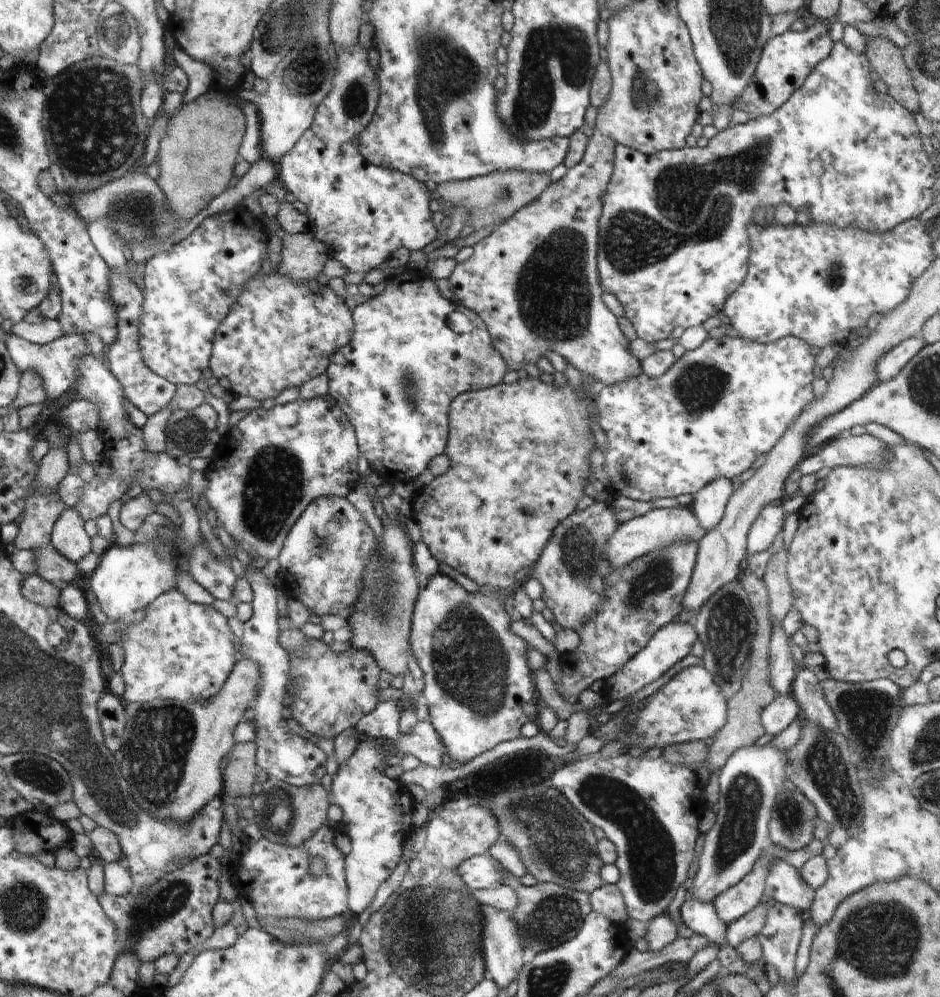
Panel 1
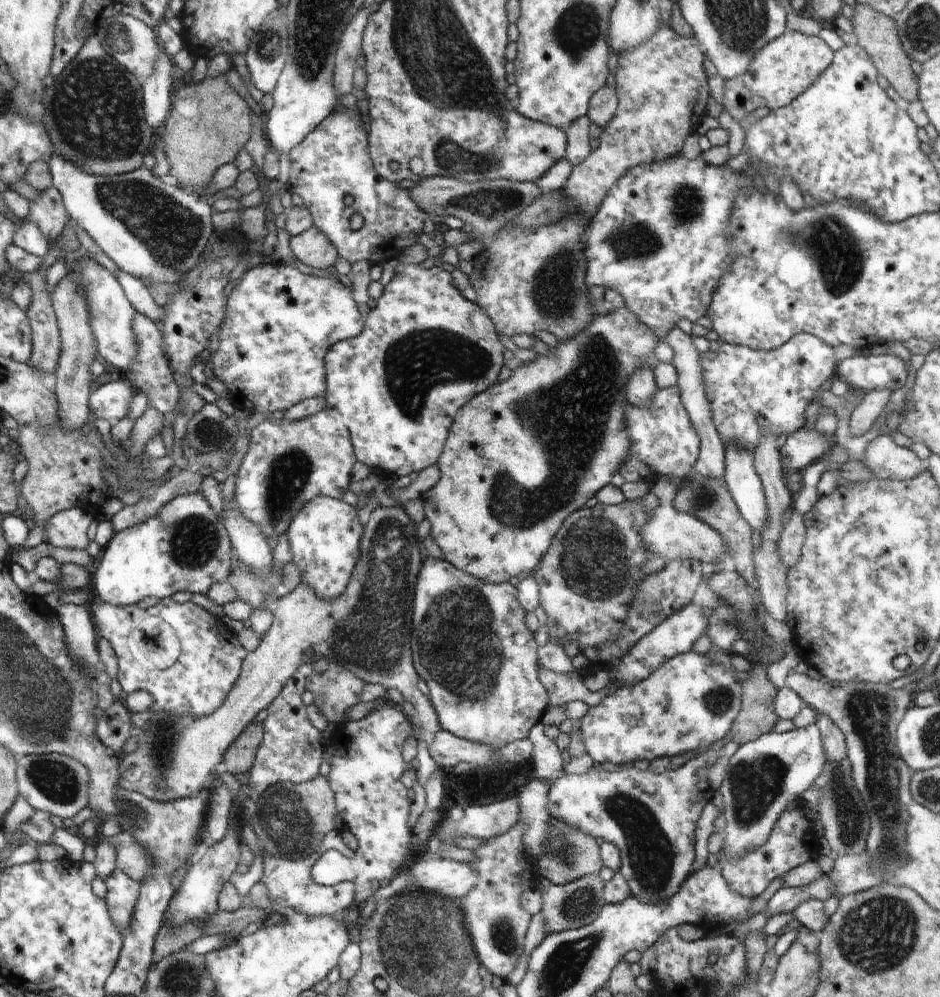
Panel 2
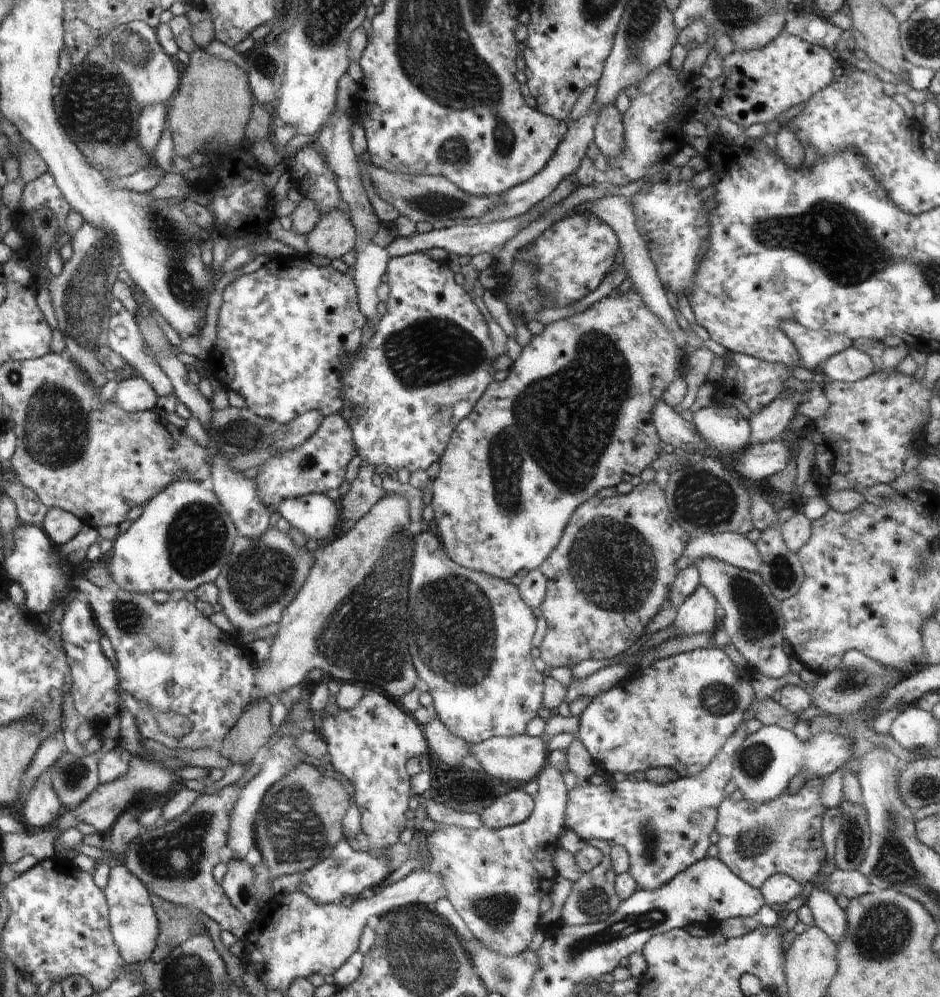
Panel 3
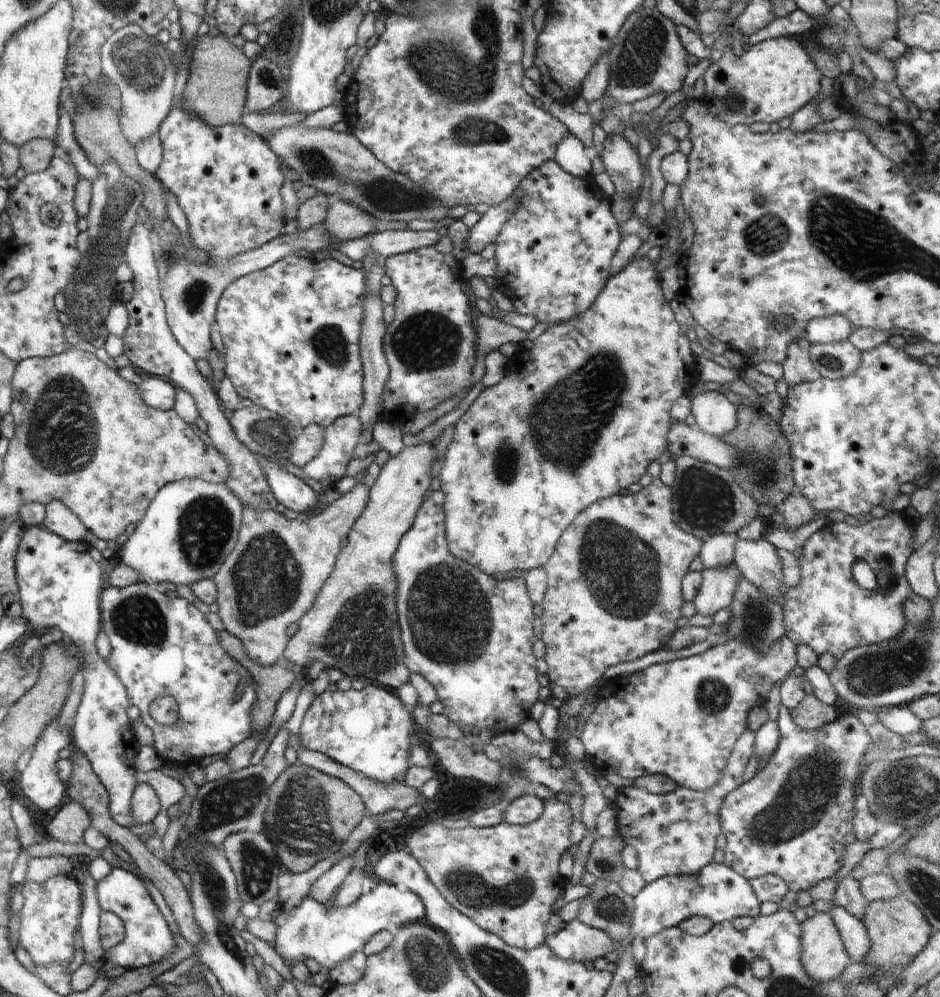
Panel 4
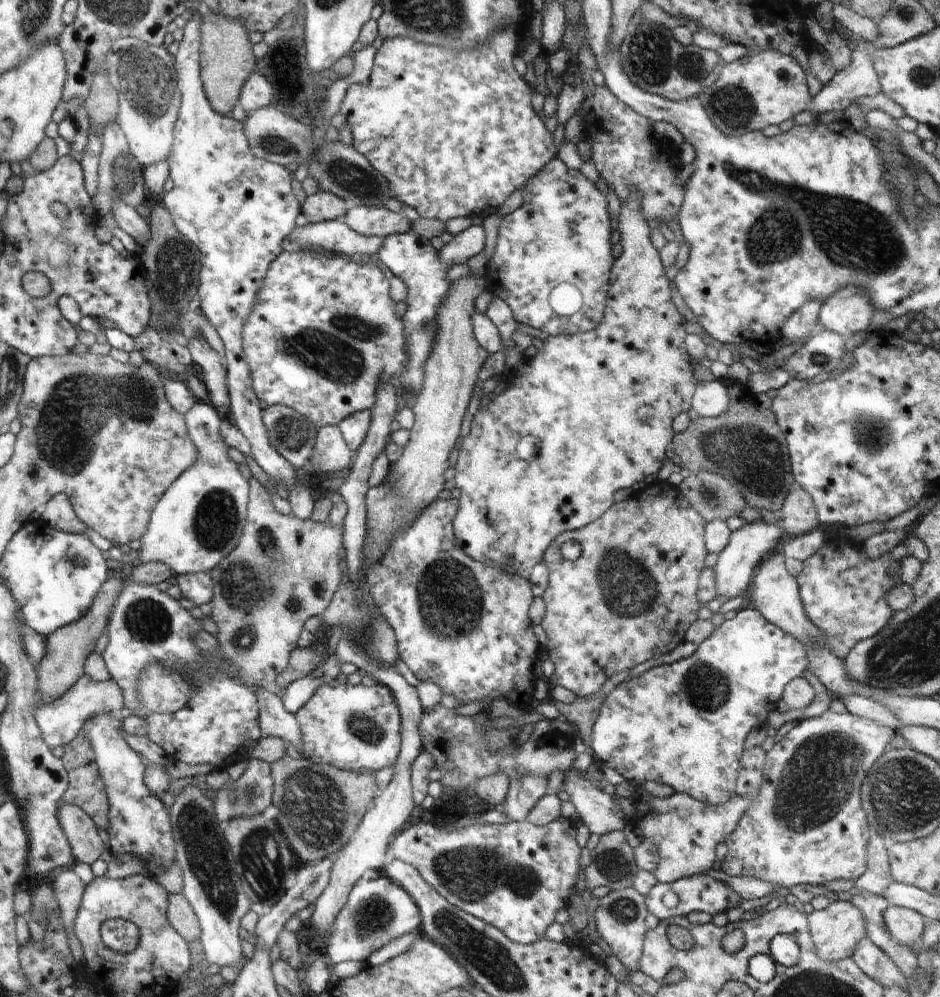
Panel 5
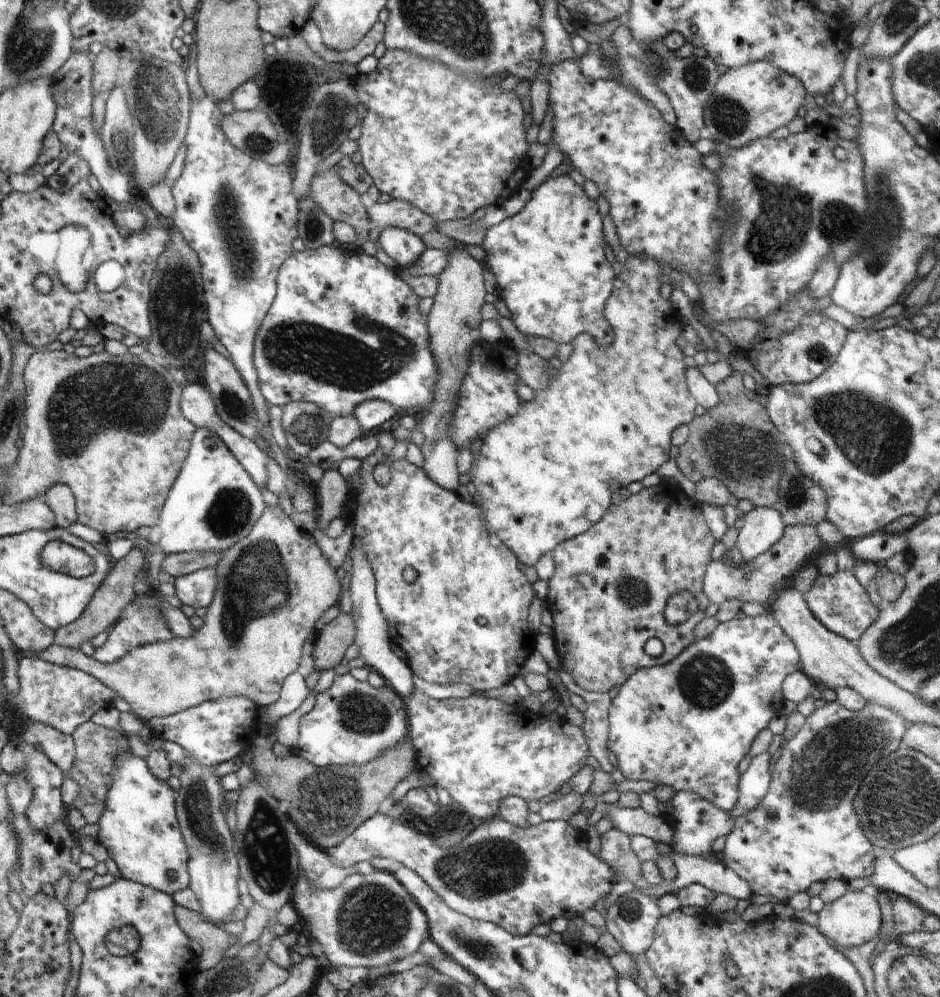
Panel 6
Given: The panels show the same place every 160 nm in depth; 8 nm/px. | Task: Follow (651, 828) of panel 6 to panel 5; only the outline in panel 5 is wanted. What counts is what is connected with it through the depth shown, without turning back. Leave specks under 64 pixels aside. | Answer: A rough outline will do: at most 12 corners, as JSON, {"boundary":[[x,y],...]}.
{"boundary":[[564,773],[564,788],[591,834],[621,831],[625,812],[601,788]]}

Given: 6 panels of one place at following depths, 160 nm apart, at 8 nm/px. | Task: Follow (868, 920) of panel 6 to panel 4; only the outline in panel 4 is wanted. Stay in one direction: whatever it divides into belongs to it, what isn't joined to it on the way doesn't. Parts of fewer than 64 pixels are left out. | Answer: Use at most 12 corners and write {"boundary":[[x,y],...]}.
{"boundary":[[829,912],[801,921],[801,961],[829,981],[851,962]]}

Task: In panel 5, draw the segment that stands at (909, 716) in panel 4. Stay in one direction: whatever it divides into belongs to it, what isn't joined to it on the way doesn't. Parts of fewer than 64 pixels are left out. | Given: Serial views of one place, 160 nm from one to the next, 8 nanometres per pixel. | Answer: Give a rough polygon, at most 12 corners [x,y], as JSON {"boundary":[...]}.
{"boundary":[[858,694],[841,700],[854,716],[891,726],[902,726],[894,712]]}

